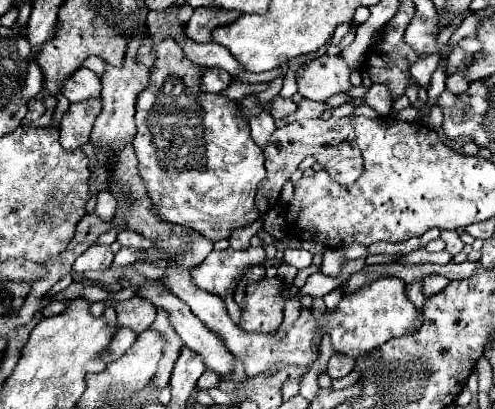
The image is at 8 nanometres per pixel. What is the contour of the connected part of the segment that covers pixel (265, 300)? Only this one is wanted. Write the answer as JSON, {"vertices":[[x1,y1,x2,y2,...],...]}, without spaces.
{"vertices":[[265,277,247,287,239,327,247,333,273,333,283,319,283,289,285,283,279,277]]}

